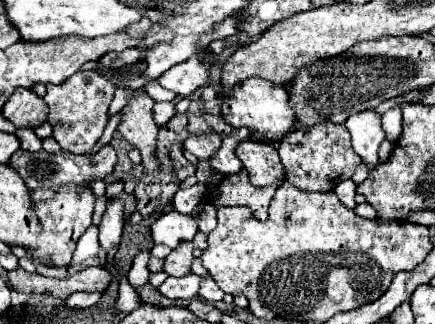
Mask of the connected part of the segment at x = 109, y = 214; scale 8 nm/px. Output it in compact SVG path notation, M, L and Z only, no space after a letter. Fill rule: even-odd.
M112 199L104 211L102 223L100 223L100 245L106 253L116 249L122 239L122 227L124 227L124 207L120 201Z

